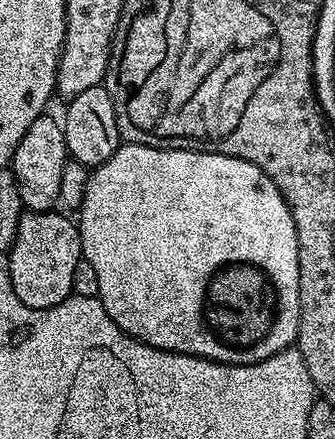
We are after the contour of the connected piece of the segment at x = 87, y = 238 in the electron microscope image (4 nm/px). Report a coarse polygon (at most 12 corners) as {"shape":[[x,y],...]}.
{"shape":[[123,143],[77,212],[105,313],[260,363],[297,229],[244,159]]}

